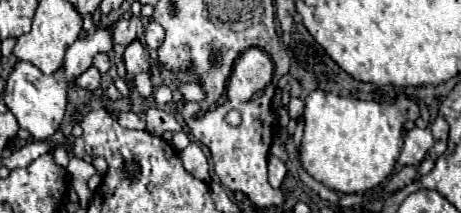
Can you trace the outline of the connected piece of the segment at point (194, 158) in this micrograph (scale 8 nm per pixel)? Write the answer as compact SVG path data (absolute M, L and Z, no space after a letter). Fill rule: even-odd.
M190 142L182 152L180 152L180 158L182 158L182 164L184 168L198 180L206 182L210 178L208 174L208 160L202 152L202 148L196 144L196 142Z

